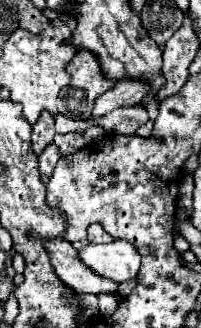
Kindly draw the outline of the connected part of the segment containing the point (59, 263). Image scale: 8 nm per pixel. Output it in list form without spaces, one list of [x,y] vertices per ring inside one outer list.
[[[41,238],[45,252],[49,254],[49,262],[57,274],[57,278],[75,290],[77,294],[101,294],[101,292],[117,292],[119,284],[111,284],[109,280],[99,280],[93,272],[87,272],[79,258],[75,256],[75,248],[67,240]]]

